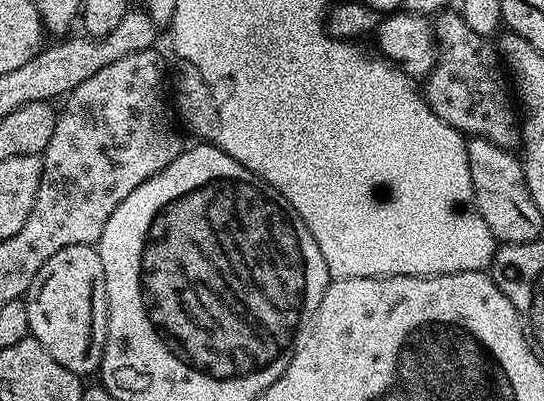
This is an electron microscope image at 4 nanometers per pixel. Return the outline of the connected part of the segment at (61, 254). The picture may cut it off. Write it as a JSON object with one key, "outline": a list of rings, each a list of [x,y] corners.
{"outline":[[[96,245],[68,246],[55,252],[39,268],[23,301],[27,304],[30,335],[51,352],[53,359],[78,376],[96,375],[100,371],[109,305],[103,260]]]}

